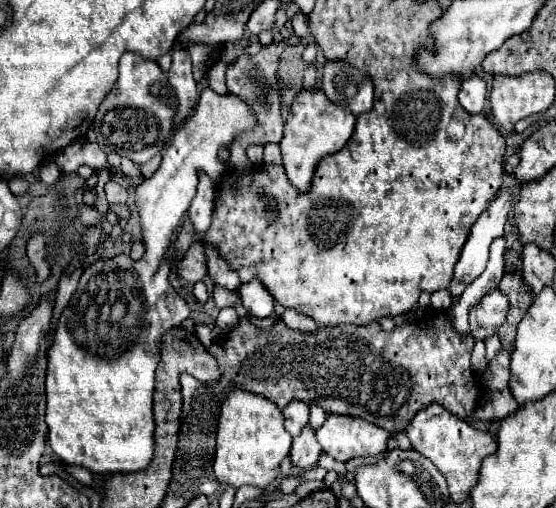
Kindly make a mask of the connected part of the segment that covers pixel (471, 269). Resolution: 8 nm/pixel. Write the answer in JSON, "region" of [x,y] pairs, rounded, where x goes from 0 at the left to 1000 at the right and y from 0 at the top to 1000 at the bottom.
{"region":[[[899,374],[899,382],[881,398],[878,413],[849,445],[842,476],[835,480],[835,492],[817,531],[817,547],[806,567],[813,583],[827,583],[838,571],[838,563],[867,539],[878,516],[878,488],[892,465],[903,465],[917,406],[921,406],[921,378]]]}

